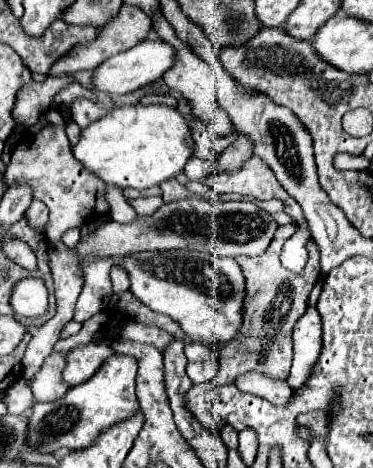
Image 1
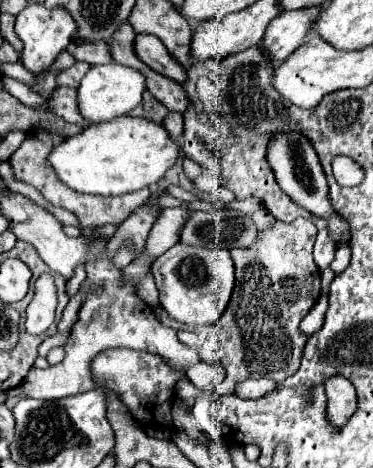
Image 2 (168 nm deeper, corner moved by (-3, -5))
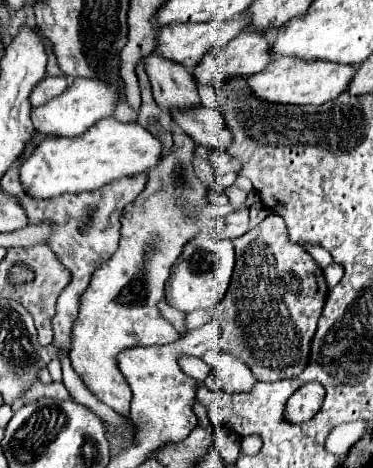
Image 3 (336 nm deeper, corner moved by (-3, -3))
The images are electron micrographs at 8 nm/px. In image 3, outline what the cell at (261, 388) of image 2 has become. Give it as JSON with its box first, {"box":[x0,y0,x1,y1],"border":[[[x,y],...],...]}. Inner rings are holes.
{"box":[203,354,257,392],"border":[[[205,354],[203,360],[209,364],[211,372],[205,378],[205,386],[209,390],[223,390],[223,392],[243,392],[251,390],[251,386],[257,382],[245,362],[235,358],[233,354]]]}

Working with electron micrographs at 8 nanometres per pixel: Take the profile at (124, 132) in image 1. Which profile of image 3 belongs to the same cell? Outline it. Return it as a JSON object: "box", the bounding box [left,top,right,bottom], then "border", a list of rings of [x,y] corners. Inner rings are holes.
{"box":[19,116,161,198],"border":[[[113,116],[99,120],[95,126],[87,130],[87,134],[81,134],[79,138],[43,138],[37,140],[37,146],[33,148],[31,156],[25,158],[19,166],[19,180],[23,190],[33,198],[55,198],[61,194],[77,194],[87,190],[97,190],[99,186],[105,186],[107,182],[113,182],[115,178],[131,176],[147,172],[151,166],[155,166],[161,158],[161,142],[151,136],[141,124],[137,122],[119,122]]]}

